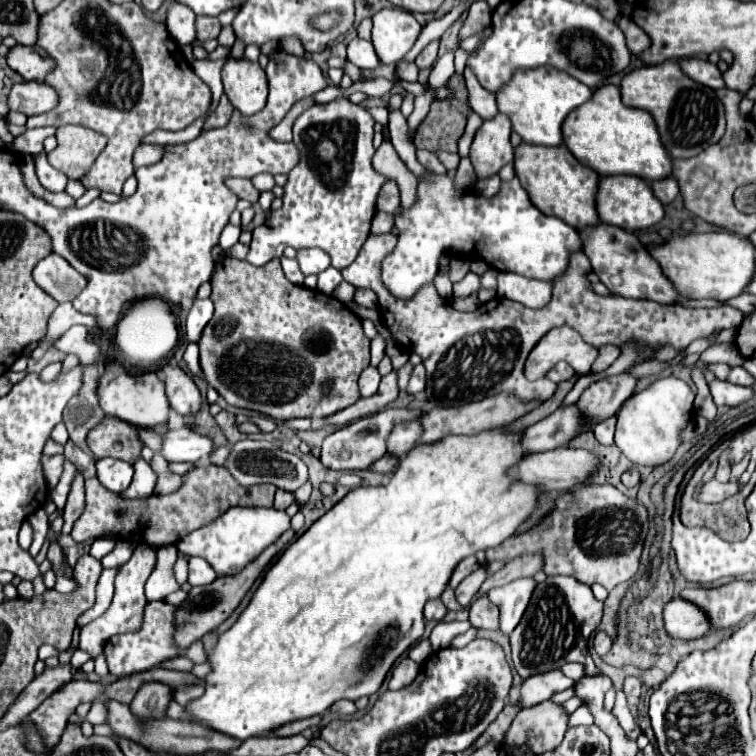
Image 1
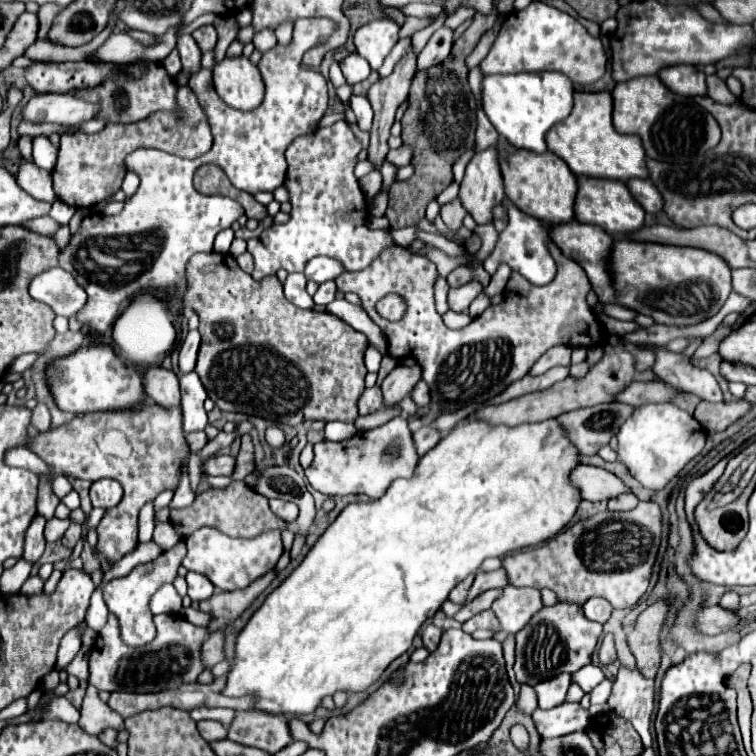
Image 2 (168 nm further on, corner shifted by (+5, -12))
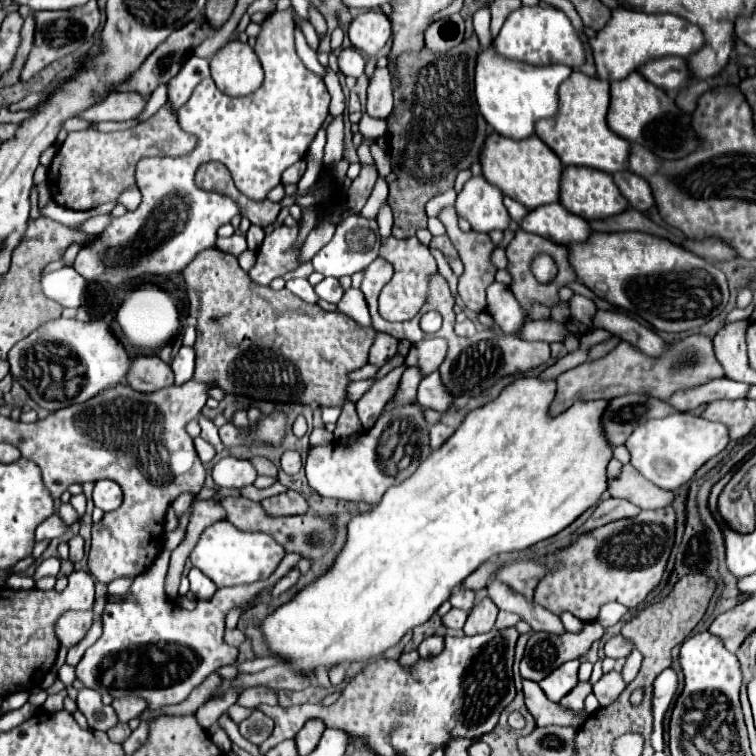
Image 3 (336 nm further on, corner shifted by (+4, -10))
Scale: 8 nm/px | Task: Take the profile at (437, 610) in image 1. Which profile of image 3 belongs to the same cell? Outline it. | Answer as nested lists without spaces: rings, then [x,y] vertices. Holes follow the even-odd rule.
[[[429,636],[425,638],[421,644],[419,644],[419,656],[421,658],[429,658],[429,656],[435,656],[443,650],[443,638],[441,636]]]

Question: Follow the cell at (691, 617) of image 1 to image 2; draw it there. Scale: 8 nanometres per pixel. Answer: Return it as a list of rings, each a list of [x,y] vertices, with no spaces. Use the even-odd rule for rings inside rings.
[[[706,606],[698,614],[698,630],[704,634],[720,634],[724,630],[732,630],[738,626],[740,616],[738,612],[724,612],[722,606]]]

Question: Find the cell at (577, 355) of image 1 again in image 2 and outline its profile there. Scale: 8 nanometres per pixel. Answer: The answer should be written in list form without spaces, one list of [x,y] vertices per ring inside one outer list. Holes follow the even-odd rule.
[[[552,346],[536,364],[534,368],[530,370],[530,374],[538,376],[538,374],[544,374],[546,370],[554,368],[554,366],[570,366],[570,348],[568,346]]]

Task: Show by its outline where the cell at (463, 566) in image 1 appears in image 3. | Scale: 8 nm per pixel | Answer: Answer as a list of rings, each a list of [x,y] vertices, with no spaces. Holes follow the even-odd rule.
[[[457,588],[453,594],[451,594],[451,598],[449,598],[449,602],[455,606],[455,608],[471,608],[473,606],[473,598],[475,598],[475,592],[473,590],[469,590],[469,588]]]

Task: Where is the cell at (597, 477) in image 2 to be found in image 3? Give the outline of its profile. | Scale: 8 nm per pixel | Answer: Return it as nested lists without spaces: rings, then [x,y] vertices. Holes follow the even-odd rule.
[[[625,464],[617,478],[607,480],[607,492],[613,498],[625,498],[639,508],[663,508],[673,500],[673,492],[659,490],[631,464]]]

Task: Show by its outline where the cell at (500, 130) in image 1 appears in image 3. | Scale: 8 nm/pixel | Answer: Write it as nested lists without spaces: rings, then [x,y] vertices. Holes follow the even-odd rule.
[[[473,176],[465,182],[463,190],[457,194],[455,208],[477,232],[505,230],[511,220],[503,206],[503,192],[483,176]]]

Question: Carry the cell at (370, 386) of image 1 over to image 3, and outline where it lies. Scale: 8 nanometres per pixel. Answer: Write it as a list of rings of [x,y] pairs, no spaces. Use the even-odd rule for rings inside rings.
[[[399,366],[399,368],[391,370],[385,378],[375,380],[375,384],[357,402],[357,414],[359,414],[359,420],[365,426],[365,430],[369,430],[377,422],[377,416],[381,414],[385,404],[393,398],[403,370],[405,370],[405,366]]]

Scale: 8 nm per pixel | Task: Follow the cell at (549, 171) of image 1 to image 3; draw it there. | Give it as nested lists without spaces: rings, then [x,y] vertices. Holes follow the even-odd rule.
[[[491,132],[481,152],[481,166],[483,166],[483,176],[491,184],[499,186],[505,196],[515,198],[527,210],[559,202],[563,164],[559,156],[555,156],[553,150],[539,140],[539,136],[527,138],[527,142],[515,142],[511,138],[503,138],[497,132]]]

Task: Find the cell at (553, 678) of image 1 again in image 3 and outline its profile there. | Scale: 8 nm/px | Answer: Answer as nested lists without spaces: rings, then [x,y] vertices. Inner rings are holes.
[[[571,660],[565,662],[563,666],[559,666],[555,672],[551,672],[547,678],[543,678],[539,682],[539,686],[543,688],[545,696],[551,702],[559,702],[565,694],[569,694],[575,684],[577,684],[577,668],[579,668],[579,660]]]

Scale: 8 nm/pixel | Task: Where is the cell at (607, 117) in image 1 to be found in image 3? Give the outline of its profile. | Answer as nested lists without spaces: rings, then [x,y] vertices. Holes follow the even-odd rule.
[[[573,72],[559,88],[559,100],[563,102],[563,110],[559,110],[559,118],[555,118],[555,128],[553,118],[547,118],[547,122],[539,122],[537,136],[561,158],[563,166],[589,166],[607,174],[627,170],[631,144],[607,126],[609,82]]]

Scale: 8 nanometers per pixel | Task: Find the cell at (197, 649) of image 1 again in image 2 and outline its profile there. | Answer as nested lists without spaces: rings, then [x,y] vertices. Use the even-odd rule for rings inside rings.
[[[214,630],[202,644],[202,660],[206,668],[212,668],[214,664],[224,660],[224,630]]]

